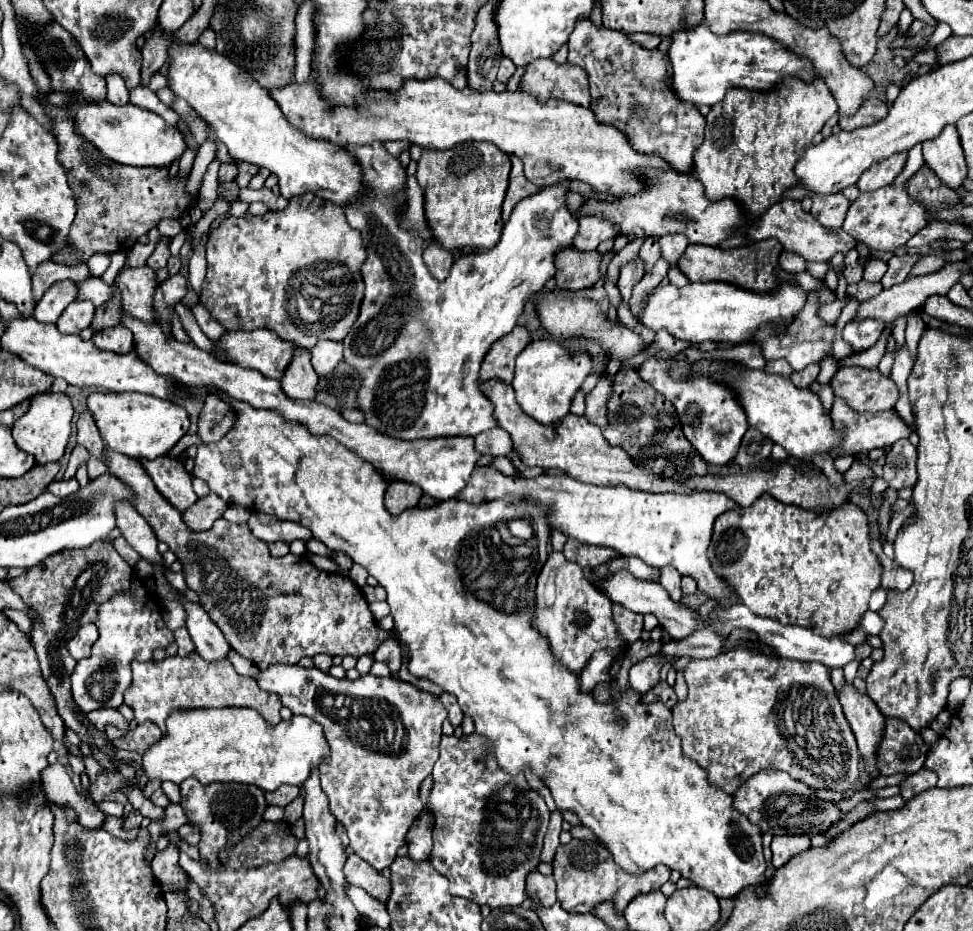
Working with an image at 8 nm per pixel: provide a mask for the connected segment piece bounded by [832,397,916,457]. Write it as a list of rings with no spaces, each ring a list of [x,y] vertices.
[[[842,397],[834,399],[832,405],[832,419],[840,425],[848,425],[848,437],[844,439],[844,445],[840,445],[838,455],[854,455],[858,451],[872,451],[874,447],[888,447],[894,445],[898,439],[910,437],[910,433],[916,429],[916,423],[906,423],[896,409],[884,411],[884,413],[856,413],[848,407],[848,403]]]

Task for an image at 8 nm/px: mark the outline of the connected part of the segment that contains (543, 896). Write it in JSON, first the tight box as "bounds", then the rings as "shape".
{"bounds":[526,871,556,907],"shape":[[[532,871],[526,877],[526,895],[536,897],[542,907],[556,903],[556,883],[550,875],[542,875],[540,871]]]}

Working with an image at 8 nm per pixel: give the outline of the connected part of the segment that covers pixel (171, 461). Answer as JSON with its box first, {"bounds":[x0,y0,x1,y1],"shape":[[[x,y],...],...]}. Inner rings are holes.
{"bounds":[140,446,198,511],"shape":[[[196,446],[188,447],[179,457],[158,457],[152,461],[144,461],[140,459],[144,471],[148,473],[148,477],[154,481],[156,489],[180,511],[188,509],[188,505],[192,505],[198,497],[192,489],[192,479],[188,475],[188,471],[184,469],[182,456],[195,458],[197,452]]]}

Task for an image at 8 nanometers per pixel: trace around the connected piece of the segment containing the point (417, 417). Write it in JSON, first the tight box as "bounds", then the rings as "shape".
{"bounds":[342,143,578,441],"shape":[[[384,143],[346,145],[344,149],[360,165],[364,185],[360,197],[344,205],[348,223],[364,237],[368,259],[360,269],[366,285],[360,313],[350,333],[342,341],[344,361],[360,375],[356,403],[364,413],[364,423],[382,435],[404,441],[454,435],[476,437],[478,433],[496,425],[494,405],[482,395],[478,387],[484,355],[492,343],[514,329],[526,303],[536,293],[540,293],[550,277],[554,277],[556,253],[570,247],[578,235],[578,219],[566,207],[570,181],[562,179],[518,201],[510,213],[510,219],[504,223],[500,241],[490,251],[456,259],[450,275],[444,281],[436,281],[422,259],[424,241],[420,239],[420,231],[400,227],[400,219],[404,217],[406,207],[406,169],[386,151]]]}

